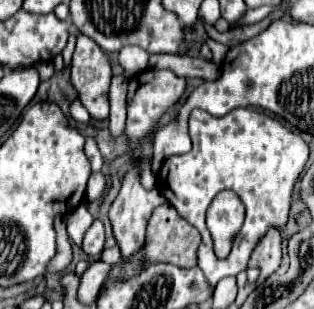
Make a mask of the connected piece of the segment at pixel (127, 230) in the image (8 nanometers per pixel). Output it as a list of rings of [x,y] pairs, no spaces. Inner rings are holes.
[[[128,164],[128,172],[122,180],[122,188],[120,188],[120,194],[118,198],[114,200],[112,208],[110,208],[110,222],[112,222],[112,228],[114,228],[114,236],[116,236],[116,242],[122,250],[122,256],[128,258],[130,254],[134,254],[142,242],[144,242],[144,232],[146,232],[146,222],[150,218],[150,214],[154,212],[156,206],[160,206],[160,203],[165,203],[166,199],[157,188],[154,188],[152,192],[148,192],[140,184],[140,168],[138,164]]]

